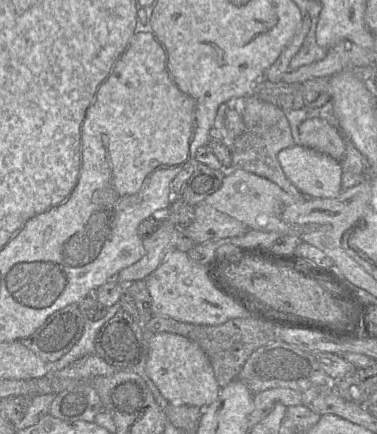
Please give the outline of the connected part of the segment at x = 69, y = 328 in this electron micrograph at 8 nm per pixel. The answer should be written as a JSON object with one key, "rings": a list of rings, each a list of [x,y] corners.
{"rings":[[[78,304],[66,307],[51,314],[30,336],[19,340],[46,363],[58,361],[80,340],[86,319]]]}

